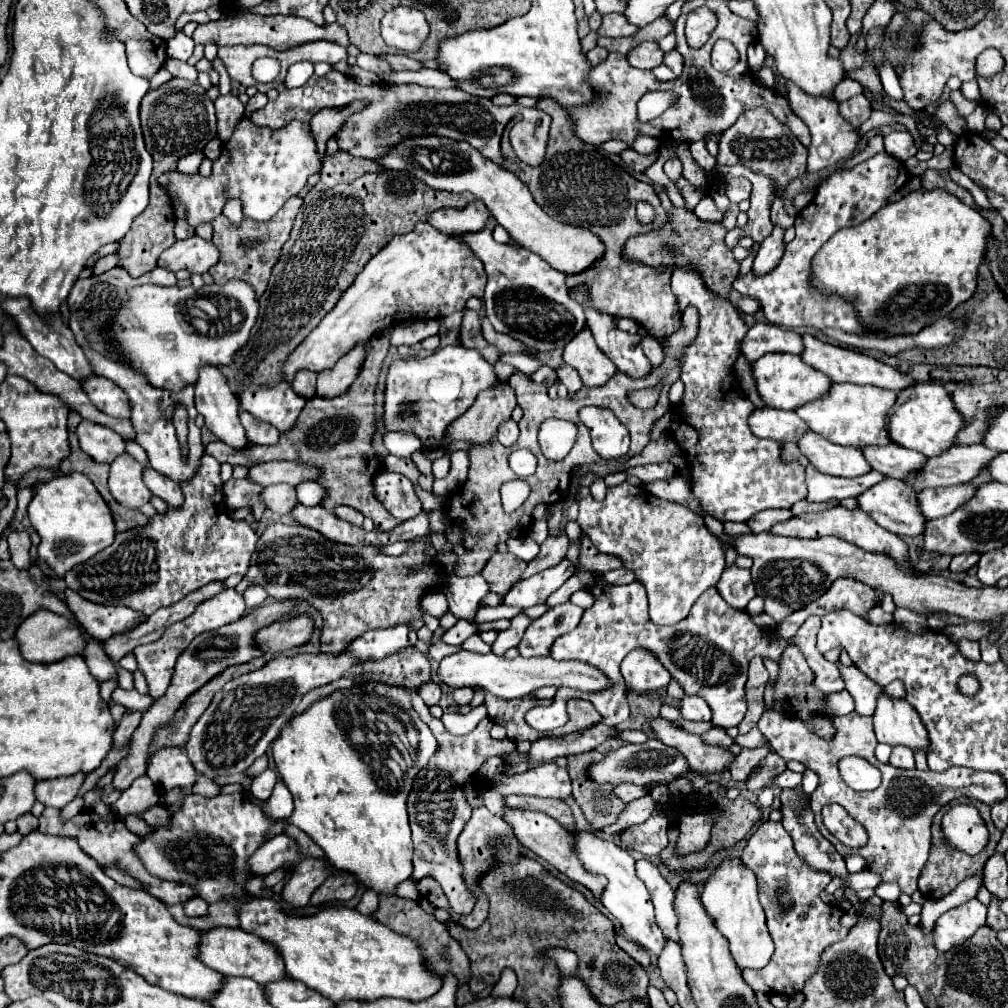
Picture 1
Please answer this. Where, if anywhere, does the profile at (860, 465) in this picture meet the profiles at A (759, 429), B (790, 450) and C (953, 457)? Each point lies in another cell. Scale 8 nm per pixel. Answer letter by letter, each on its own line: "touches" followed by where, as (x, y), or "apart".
A: touches (802, 434)
B: touches (803, 453)
C: apart

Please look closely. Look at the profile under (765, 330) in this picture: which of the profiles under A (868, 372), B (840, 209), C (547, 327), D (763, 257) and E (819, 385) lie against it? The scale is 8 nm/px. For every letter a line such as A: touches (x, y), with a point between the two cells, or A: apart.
A: touches (803, 345)
B: touches (779, 326)
C: apart
D: apart
E: touches (776, 352)

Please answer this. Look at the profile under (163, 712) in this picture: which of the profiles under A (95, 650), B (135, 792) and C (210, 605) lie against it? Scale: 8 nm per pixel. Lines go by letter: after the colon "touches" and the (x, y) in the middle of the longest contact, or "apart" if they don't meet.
A: apart
B: touches (133, 782)
C: touches (190, 643)

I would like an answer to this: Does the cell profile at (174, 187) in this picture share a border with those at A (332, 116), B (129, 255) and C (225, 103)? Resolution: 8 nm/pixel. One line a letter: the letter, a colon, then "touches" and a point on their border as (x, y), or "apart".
A: touches (314, 139)
B: touches (166, 190)
C: touches (233, 132)

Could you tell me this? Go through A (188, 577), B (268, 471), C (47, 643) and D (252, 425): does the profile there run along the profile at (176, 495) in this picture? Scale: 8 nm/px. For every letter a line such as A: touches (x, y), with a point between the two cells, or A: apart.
A: touches (183, 500)
B: apart
C: apart
D: apart

